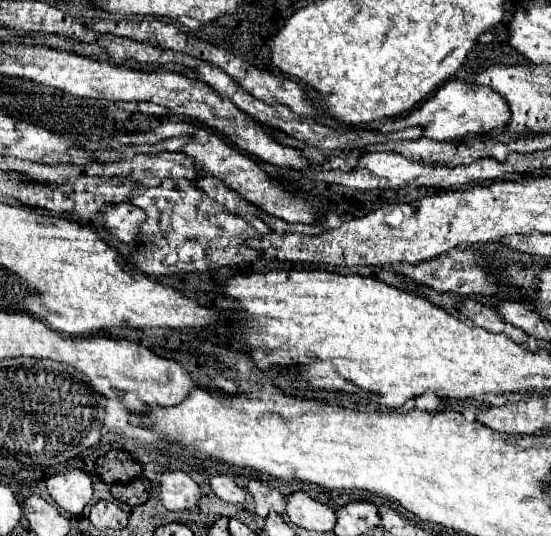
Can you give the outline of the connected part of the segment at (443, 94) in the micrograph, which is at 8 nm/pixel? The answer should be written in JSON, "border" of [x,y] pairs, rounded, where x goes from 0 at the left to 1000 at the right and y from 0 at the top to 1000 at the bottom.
{"border":[[[813,149],[795,164],[762,201],[740,220],[726,220],[726,243],[766,235],[766,250],[780,261],[831,261],[849,250],[878,250],[889,243],[911,243],[926,220],[926,205],[907,175],[878,160],[857,160],[846,149]]]}

